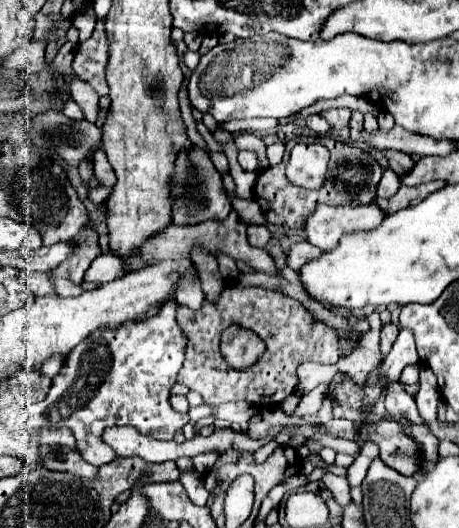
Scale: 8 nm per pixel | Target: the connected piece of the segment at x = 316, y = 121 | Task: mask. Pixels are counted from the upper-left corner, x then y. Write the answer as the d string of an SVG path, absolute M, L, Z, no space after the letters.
M321 115L309 117L309 119L307 119L307 127L309 127L313 133L317 133L317 135L325 135L325 133L329 131L329 123L327 123Z

